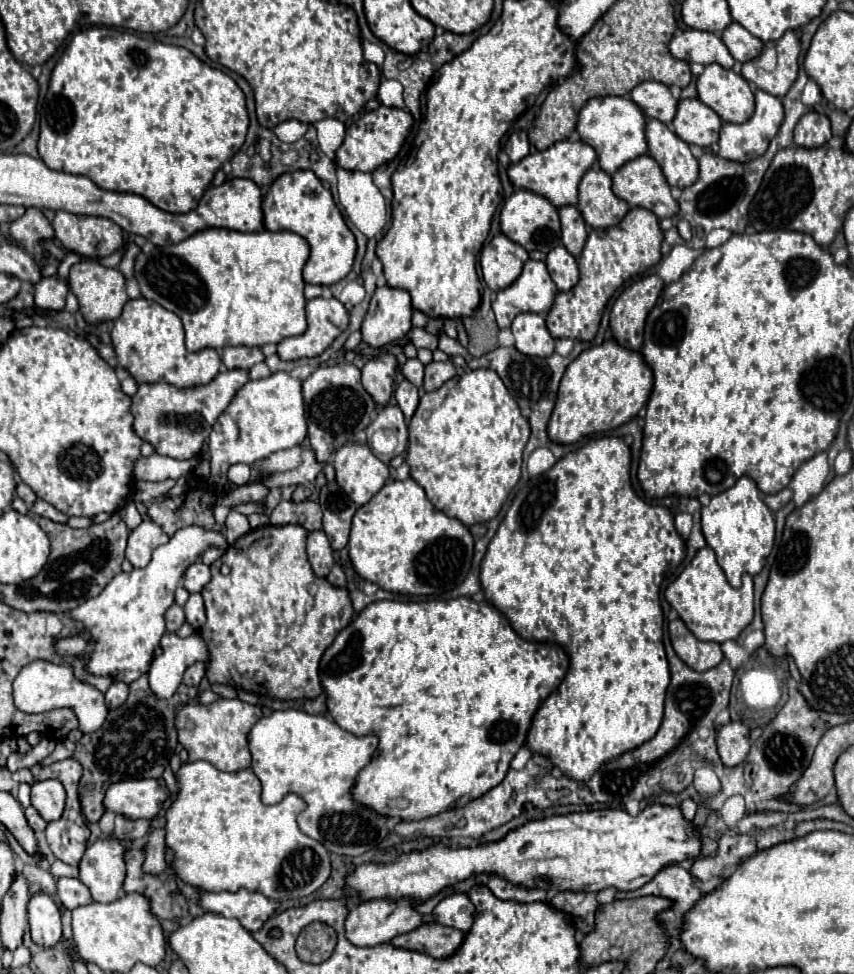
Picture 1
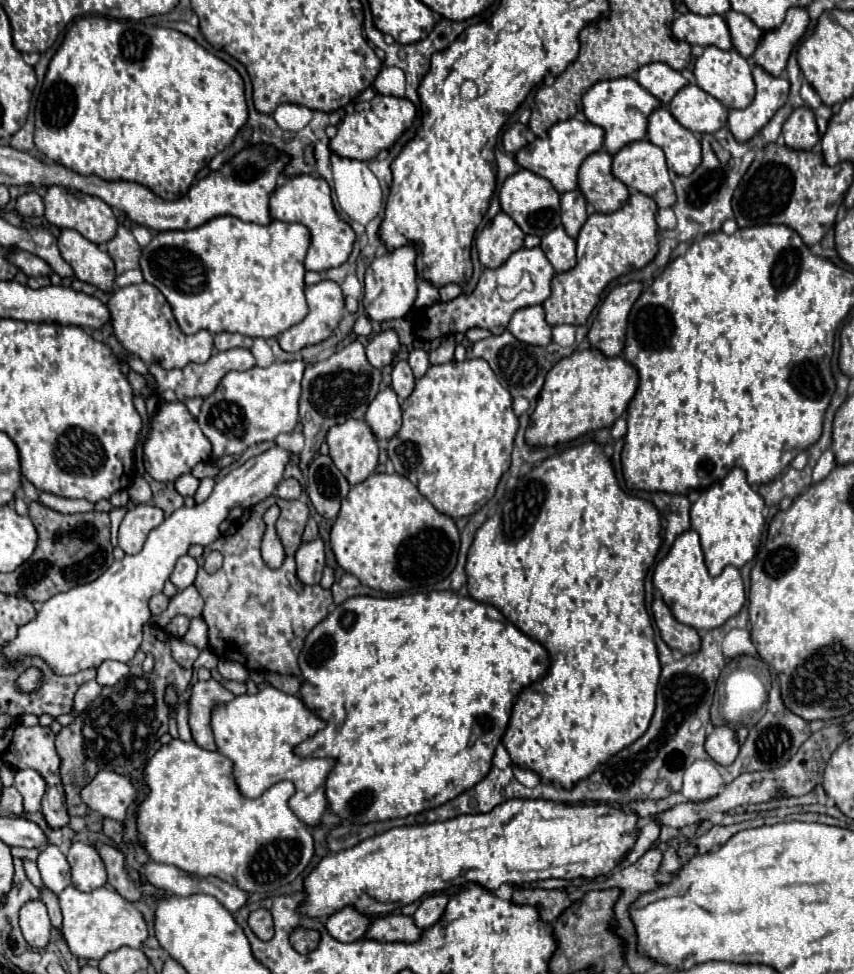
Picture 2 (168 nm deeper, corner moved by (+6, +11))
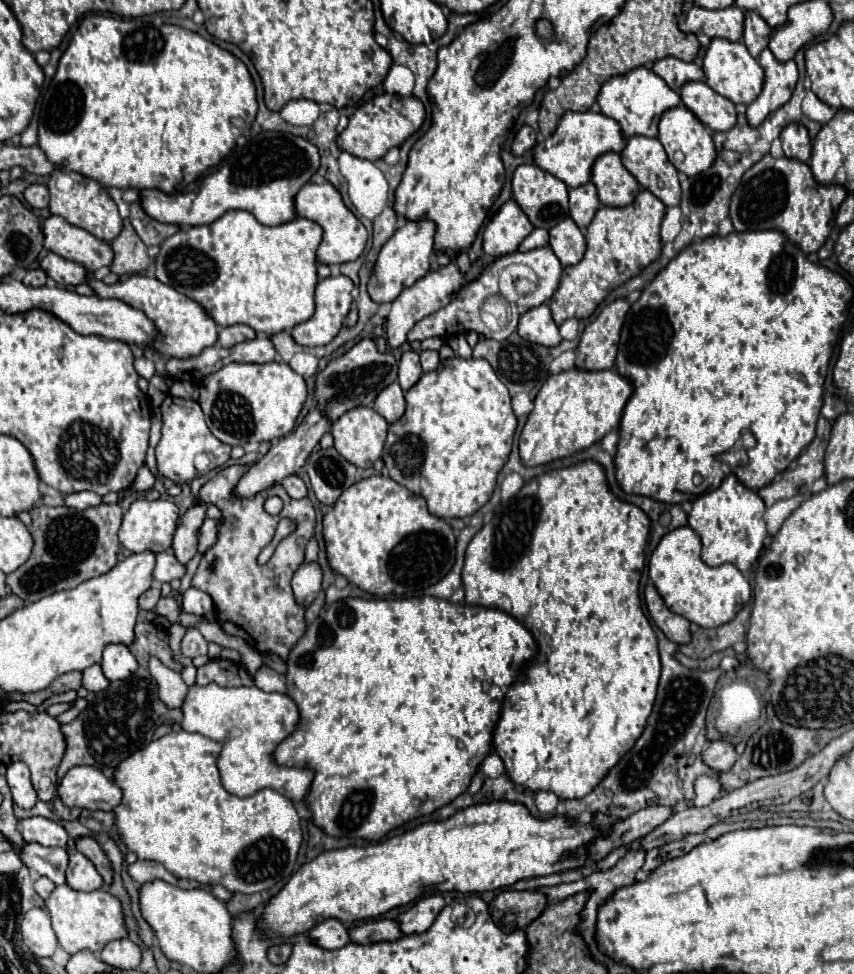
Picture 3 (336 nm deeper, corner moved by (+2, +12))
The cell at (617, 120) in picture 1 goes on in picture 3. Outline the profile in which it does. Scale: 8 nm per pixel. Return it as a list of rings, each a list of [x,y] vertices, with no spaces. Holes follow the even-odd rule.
[[[639,66],[623,76],[613,76],[611,80],[607,80],[601,86],[597,104],[601,108],[601,114],[617,120],[623,134],[629,138],[629,136],[639,136],[639,134],[641,136],[657,136],[657,122],[659,122],[661,114],[669,108],[679,106],[681,98],[657,74],[653,74],[645,66]]]

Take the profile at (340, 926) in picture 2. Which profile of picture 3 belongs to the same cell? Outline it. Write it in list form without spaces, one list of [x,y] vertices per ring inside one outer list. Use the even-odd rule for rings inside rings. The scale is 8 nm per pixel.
[[[329,918],[321,924],[317,924],[315,928],[311,928],[309,936],[323,948],[327,950],[335,950],[335,948],[343,948],[351,942],[349,938],[349,930],[345,928],[345,924],[337,918]]]

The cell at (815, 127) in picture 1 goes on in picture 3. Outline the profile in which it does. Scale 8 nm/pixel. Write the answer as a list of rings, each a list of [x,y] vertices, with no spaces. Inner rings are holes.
[[[791,122],[789,126],[785,126],[781,132],[781,142],[783,142],[783,152],[787,158],[809,162],[811,138],[809,138],[809,132],[803,124]]]

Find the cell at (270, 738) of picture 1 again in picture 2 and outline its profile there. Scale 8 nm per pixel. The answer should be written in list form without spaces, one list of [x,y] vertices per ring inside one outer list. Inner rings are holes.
[[[265,687],[257,691],[255,695],[249,695],[249,693],[239,695],[229,703],[213,705],[213,711],[211,711],[211,729],[213,729],[217,751],[221,751],[225,757],[233,761],[233,777],[239,787],[239,793],[243,793],[243,797],[247,799],[255,799],[255,797],[261,797],[277,781],[287,779],[295,785],[295,793],[289,799],[289,807],[307,825],[321,823],[323,813],[329,811],[329,803],[325,799],[325,779],[329,771],[333,769],[335,761],[333,759],[301,759],[293,753],[293,747],[305,741],[307,737],[315,735],[323,727],[325,727],[325,721],[319,719],[315,713],[311,713],[299,697],[287,695],[275,687]]]

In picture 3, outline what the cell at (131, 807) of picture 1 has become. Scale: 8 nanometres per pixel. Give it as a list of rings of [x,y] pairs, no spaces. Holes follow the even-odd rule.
[[[93,766],[71,768],[57,786],[57,792],[69,808],[79,806],[103,812],[115,812],[123,798],[121,788]]]

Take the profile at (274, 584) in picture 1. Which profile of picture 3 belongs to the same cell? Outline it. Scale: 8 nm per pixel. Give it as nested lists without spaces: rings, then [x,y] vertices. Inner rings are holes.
[[[229,466],[221,470],[217,476],[213,476],[199,490],[199,498],[203,502],[221,508],[223,520],[219,528],[219,538],[203,554],[201,564],[191,580],[191,586],[207,592],[213,598],[217,622],[225,634],[241,636],[257,652],[273,652],[281,660],[287,660],[291,648],[307,630],[305,606],[295,602],[295,594],[291,590],[291,578],[304,562],[305,544],[313,536],[315,508],[309,498],[301,498],[301,500],[289,498],[287,492],[281,488],[281,484],[259,492],[259,496],[255,496],[253,500],[243,500],[243,498],[227,500],[233,498],[231,494],[233,482],[237,482],[247,468],[249,466]],[[269,496],[279,496],[283,500],[281,514],[285,514],[285,518],[295,520],[299,526],[291,536],[281,540],[271,560],[261,566],[257,562],[257,556],[273,540],[277,522],[281,520],[281,514],[271,516],[263,510],[263,502]]]

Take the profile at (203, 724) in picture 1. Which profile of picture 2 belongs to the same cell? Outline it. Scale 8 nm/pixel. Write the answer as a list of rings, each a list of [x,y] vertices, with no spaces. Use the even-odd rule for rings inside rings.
[[[213,677],[209,681],[197,681],[191,689],[189,697],[189,725],[193,731],[193,741],[209,751],[215,751],[217,745],[213,741],[211,731],[211,707],[215,703],[227,703],[235,695],[227,691],[219,681]]]

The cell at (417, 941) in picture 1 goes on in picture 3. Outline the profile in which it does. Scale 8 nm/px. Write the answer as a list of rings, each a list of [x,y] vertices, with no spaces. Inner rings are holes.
[[[389,918],[359,924],[359,926],[351,928],[349,934],[351,934],[351,942],[357,942],[357,944],[373,944],[373,942],[381,942],[381,940],[393,942],[403,936],[399,922],[389,920]]]

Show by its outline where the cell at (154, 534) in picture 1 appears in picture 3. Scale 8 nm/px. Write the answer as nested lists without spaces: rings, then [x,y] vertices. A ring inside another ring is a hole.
[[[137,498],[123,516],[119,540],[129,552],[163,552],[171,548],[177,522],[179,508],[173,502]]]

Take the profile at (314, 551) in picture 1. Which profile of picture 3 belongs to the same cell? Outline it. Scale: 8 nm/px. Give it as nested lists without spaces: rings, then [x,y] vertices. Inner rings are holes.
[[[317,562],[301,564],[293,576],[293,592],[297,602],[309,606],[321,590],[321,580],[323,580],[323,572]]]

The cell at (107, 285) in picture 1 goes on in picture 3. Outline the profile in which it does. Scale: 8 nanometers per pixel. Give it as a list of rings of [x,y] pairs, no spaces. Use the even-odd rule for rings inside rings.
[[[49,216],[43,222],[43,232],[45,248],[65,260],[85,266],[89,272],[97,272],[99,268],[109,268],[113,264],[113,250],[107,242],[69,224],[61,216]]]

